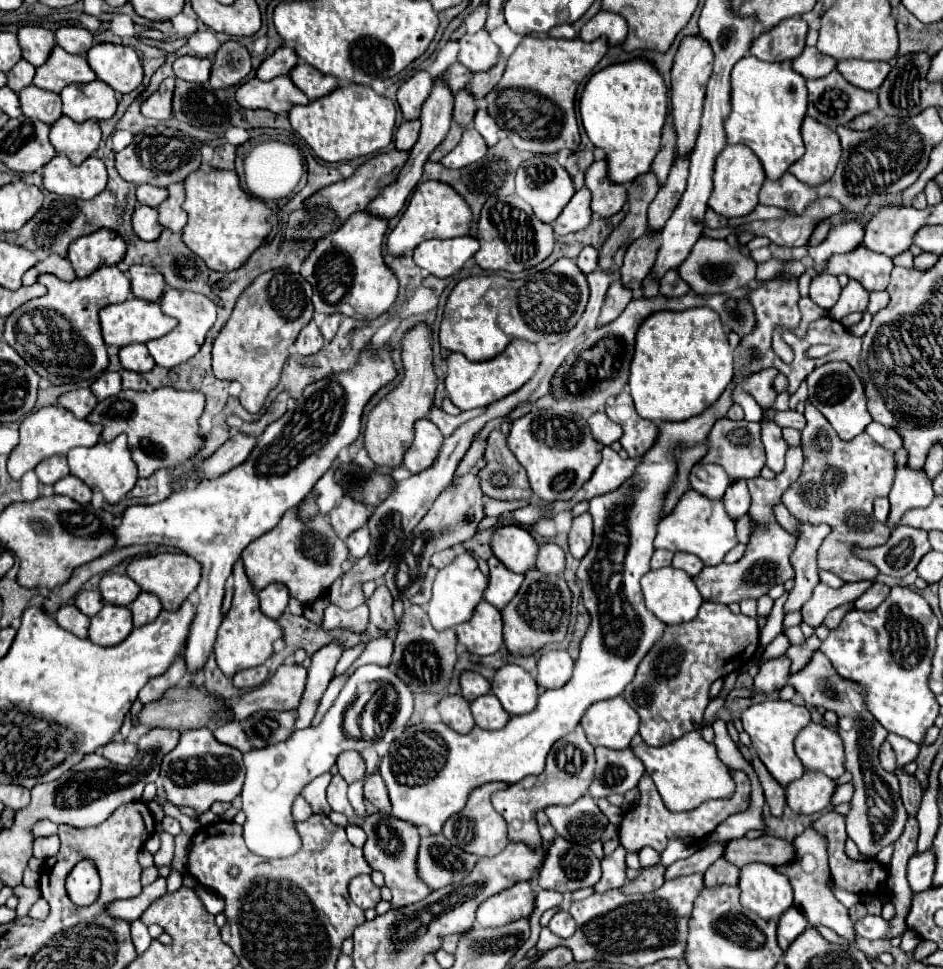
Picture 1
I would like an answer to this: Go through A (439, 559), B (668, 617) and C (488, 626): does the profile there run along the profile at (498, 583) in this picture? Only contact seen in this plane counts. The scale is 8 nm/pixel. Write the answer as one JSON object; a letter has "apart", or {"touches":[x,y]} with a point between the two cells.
{"A":"apart","B":"apart","C":{"touches":[492,604]}}

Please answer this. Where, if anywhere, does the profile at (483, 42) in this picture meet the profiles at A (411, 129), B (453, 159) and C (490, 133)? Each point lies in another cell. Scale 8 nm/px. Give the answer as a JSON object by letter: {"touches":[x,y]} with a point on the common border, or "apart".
{"A":"apart","B":"apart","C":"apart"}

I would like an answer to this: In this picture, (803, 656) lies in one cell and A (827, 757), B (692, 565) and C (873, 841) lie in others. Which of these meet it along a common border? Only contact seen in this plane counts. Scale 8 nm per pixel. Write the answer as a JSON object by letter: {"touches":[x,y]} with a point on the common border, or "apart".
{"A":"apart","B":"apart","C":{"touches":[806,664]}}

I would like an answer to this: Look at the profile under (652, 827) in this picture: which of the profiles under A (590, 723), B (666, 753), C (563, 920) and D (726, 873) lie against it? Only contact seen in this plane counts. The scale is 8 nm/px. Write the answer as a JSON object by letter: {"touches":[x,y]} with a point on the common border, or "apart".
{"A":"apart","B":{"touches":[697,805]},"C":"apart","D":"apart"}

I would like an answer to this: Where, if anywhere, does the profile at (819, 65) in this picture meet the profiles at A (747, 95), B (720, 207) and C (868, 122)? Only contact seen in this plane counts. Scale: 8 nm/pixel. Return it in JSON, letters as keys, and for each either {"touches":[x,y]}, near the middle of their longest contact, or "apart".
{"A":{"touches":[797,71]},"B":"apart","C":"apart"}

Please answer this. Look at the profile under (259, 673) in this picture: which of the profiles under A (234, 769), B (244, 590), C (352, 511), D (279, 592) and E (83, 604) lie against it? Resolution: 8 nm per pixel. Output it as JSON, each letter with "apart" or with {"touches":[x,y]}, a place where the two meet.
{"A":"apart","B":{"touches":[240,669]},"C":"apart","D":"apart","E":"apart"}

